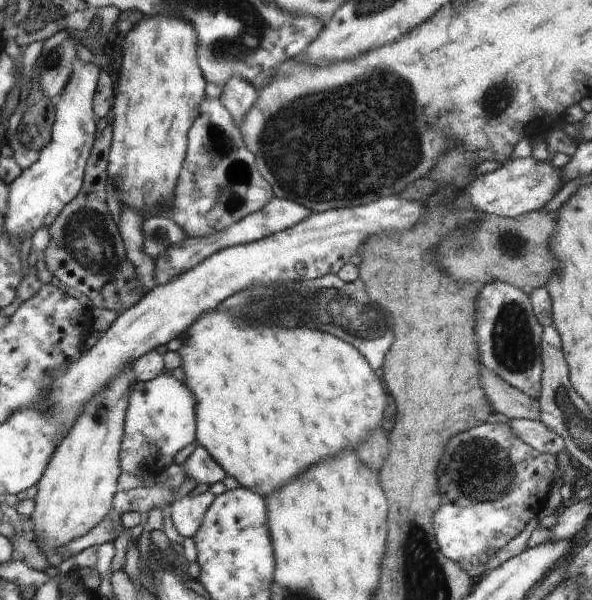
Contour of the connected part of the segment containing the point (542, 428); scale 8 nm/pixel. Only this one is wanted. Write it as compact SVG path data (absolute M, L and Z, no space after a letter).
M513 418L507 420L507 423L519 439L539 453L557 456L559 453L566 452L563 439L538 420Z

